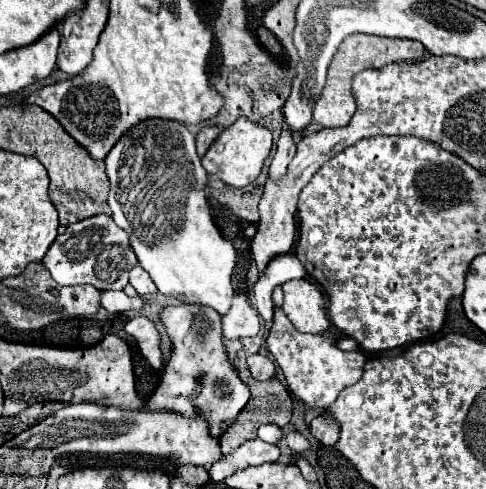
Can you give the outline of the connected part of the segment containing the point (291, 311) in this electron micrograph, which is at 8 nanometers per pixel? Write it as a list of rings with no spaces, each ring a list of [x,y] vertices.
[[[294,279],[284,283],[284,303],[288,319],[302,333],[322,333],[328,329],[330,319],[320,289],[308,279]]]

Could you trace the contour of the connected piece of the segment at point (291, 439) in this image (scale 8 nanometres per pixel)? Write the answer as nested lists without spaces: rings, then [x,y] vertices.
[[[288,431],[286,443],[288,443],[288,447],[290,447],[294,453],[306,453],[306,451],[312,449],[312,443],[310,443],[302,433],[298,433],[298,431]]]

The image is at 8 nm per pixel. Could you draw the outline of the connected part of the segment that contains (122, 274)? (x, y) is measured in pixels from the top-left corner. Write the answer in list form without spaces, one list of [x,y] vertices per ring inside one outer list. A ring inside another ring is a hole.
[[[100,213],[90,219],[82,219],[66,227],[62,235],[56,237],[50,251],[42,259],[54,281],[60,285],[80,285],[90,283],[102,291],[114,289],[122,291],[128,285],[128,273],[138,263],[136,255],[128,243],[128,233],[120,229],[110,215]]]

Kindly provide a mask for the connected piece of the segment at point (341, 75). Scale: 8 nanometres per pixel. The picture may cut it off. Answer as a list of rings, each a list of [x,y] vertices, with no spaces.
[[[350,35],[342,41],[340,49],[336,51],[330,67],[328,67],[328,79],[324,85],[324,91],[314,107],[314,121],[322,127],[342,127],[348,125],[356,111],[356,101],[352,95],[352,79],[356,73],[364,69],[378,69],[388,63],[400,63],[400,61],[418,61],[424,57],[424,45],[412,39],[386,39],[386,37],[374,37],[374,35]]]

